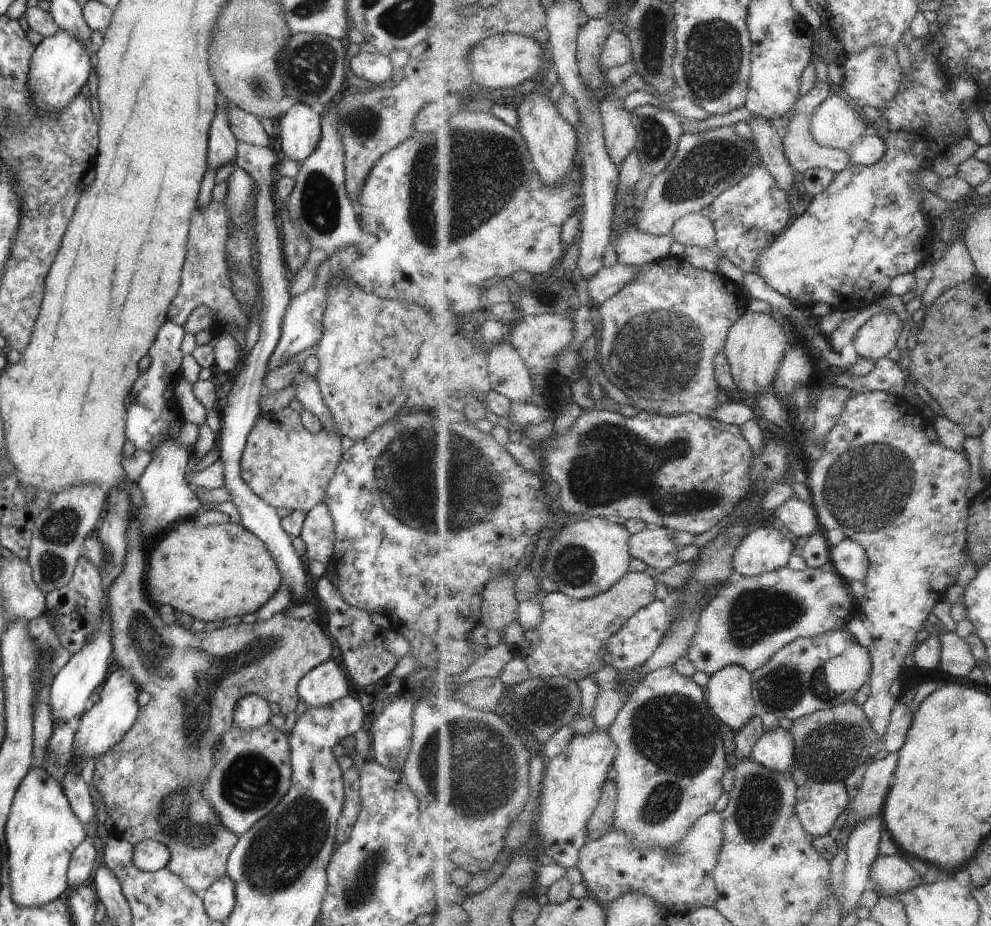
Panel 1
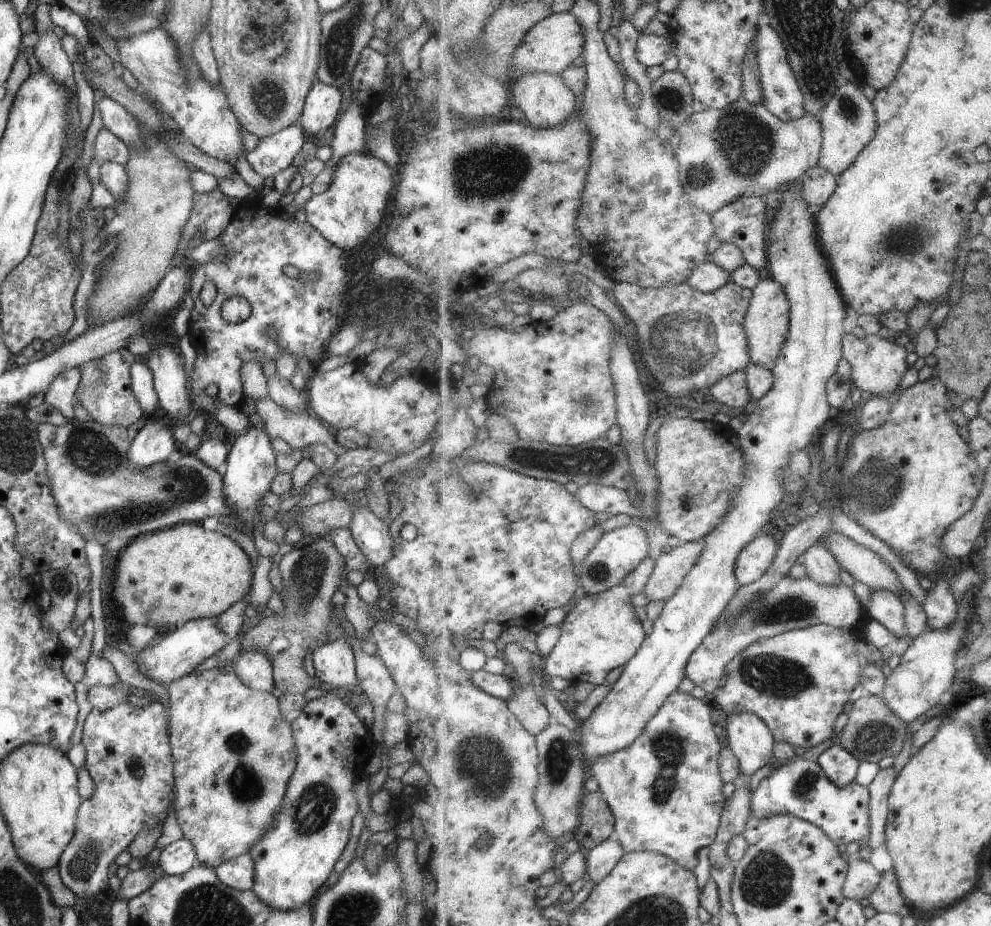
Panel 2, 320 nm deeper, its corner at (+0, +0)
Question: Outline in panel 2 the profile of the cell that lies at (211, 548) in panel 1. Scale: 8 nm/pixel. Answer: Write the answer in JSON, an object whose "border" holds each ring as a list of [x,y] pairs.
{"border":[[[185,522],[183,524],[177,524],[163,530],[157,530],[157,532],[151,534],[137,536],[137,538],[131,540],[131,542],[122,543],[123,548],[119,550],[116,565],[111,573],[111,576],[114,577],[112,582],[113,594],[111,594],[111,598],[113,598],[113,602],[117,602],[121,608],[118,620],[121,622],[126,621],[129,625],[139,624],[153,626],[155,628],[160,626],[163,628],[164,626],[171,626],[171,624],[173,624],[175,627],[181,627],[185,622],[201,620],[201,618],[216,618],[229,609],[233,604],[239,602],[242,598],[245,598],[245,594],[247,595],[249,590],[251,590],[254,574],[253,570],[255,570],[255,566],[252,565],[245,552],[243,552],[233,539],[223,536],[223,534],[208,526],[203,526],[202,522]]]}

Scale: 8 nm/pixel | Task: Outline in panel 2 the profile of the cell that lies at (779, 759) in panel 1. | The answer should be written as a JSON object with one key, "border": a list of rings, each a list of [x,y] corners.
{"border":[[[799,758],[773,768],[754,790],[751,802],[752,813],[757,818],[769,818],[775,814],[797,816],[819,826],[837,846],[851,842],[865,846],[872,833],[871,800],[867,786],[853,782],[841,788],[829,780],[818,762]]]}

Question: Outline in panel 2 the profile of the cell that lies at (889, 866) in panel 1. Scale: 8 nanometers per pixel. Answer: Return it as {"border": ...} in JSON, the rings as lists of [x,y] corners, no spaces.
{"border":[[[854,857],[844,886],[845,896],[847,899],[857,901],[869,899],[871,894],[875,894],[875,890],[878,890],[881,880],[883,874],[879,873],[871,862]]]}

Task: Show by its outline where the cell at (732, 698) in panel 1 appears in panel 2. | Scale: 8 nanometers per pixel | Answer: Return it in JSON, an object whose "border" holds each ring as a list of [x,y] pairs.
{"border":[[[737,710],[727,715],[728,746],[739,760],[740,774],[751,777],[774,761],[776,739],[768,724],[749,710]]]}

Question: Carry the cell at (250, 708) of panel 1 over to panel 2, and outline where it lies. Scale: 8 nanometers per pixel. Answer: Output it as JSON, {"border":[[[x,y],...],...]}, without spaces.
{"border":[[[247,650],[234,656],[237,658],[233,664],[232,672],[239,678],[239,682],[245,688],[251,688],[255,692],[270,693],[274,687],[272,682],[272,668],[269,660],[259,650]]]}

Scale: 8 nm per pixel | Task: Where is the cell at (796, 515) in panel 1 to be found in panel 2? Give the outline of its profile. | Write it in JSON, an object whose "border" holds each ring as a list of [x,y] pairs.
{"border":[[[815,542],[805,555],[803,563],[807,577],[813,578],[825,586],[837,586],[841,582],[841,566],[831,550],[820,542]]]}

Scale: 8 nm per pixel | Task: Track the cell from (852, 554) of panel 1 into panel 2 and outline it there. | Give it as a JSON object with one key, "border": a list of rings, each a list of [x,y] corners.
{"border":[[[871,588],[871,597],[866,605],[871,619],[881,622],[885,628],[900,638],[907,636],[905,628],[905,606],[895,592]]]}

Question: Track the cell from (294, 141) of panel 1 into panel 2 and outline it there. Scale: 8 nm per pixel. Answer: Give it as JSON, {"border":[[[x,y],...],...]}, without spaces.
{"border":[[[315,80],[315,84],[304,99],[303,109],[298,119],[298,124],[307,140],[319,137],[336,123],[339,106],[341,106],[341,90]]]}

